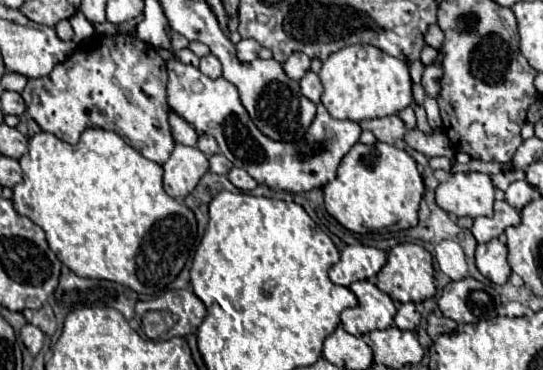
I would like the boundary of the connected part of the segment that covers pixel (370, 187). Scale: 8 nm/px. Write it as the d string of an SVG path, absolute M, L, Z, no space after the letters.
M385 142L373 146L355 144L337 168L337 178L323 186L327 212L347 230L355 232L355 224L377 230L399 224L409 228L417 224L419 202L425 192L417 162L401 148Z

